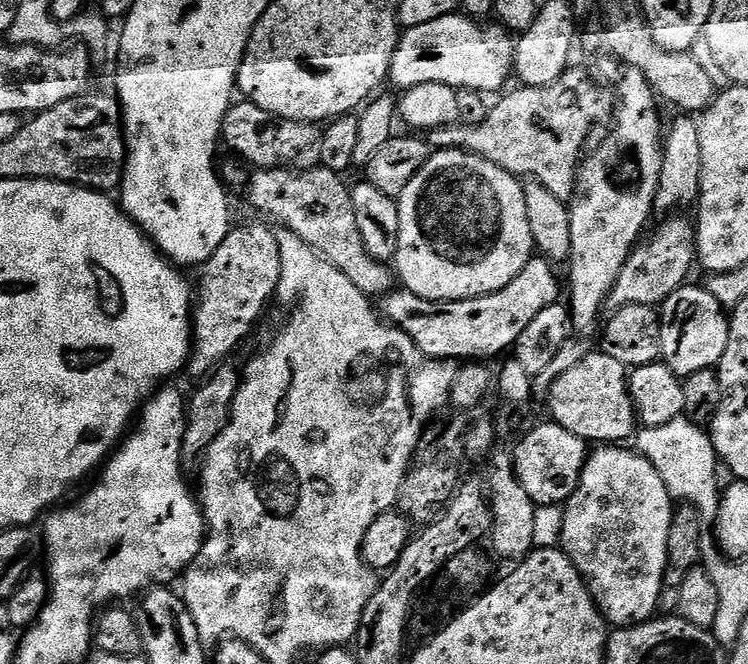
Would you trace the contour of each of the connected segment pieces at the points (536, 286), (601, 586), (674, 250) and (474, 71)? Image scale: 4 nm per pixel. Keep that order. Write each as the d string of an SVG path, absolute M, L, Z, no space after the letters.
M533 258L528 265L520 271L518 278L510 282L502 290L494 294L486 294L469 300L420 300L413 292L407 290L393 290L383 297L382 316L389 324L395 324L402 329L428 356L435 360L451 360L453 362L488 362L491 356L503 357L504 351L515 349L518 338L526 326L546 306L557 303L560 284L552 273L553 265L544 258Z
M600 446L589 455L584 464L584 469L580 475L578 486L574 490L572 497L566 501L562 508L563 524L560 528L559 547L568 555L570 562L579 570L584 578L584 583L588 586L597 608L600 609L601 616L612 626L627 626L629 624L643 624L644 621L653 619L657 615L656 607L660 604L660 595L664 592L664 580L668 573L668 543L670 542L670 522L674 511L674 499L668 492L662 478L657 470L651 465L646 457L636 450L627 452L624 446Z
M672 214L668 220L648 241L637 243L633 248L628 261L622 266L622 270L616 279L616 285L612 287L612 293L608 295L607 307L615 310L631 304L663 305L679 288L685 287L688 271L692 264L697 263L696 255L696 226L690 219L683 220L683 215Z
M455 12L405 29L391 59L389 81L403 91L414 85L438 82L457 90L464 88L481 94L499 93L514 70L515 41L504 26L496 22L488 23L480 23Z

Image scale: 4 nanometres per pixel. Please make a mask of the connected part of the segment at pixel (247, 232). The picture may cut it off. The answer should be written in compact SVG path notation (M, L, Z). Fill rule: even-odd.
M262 224L237 225L228 232L226 241L201 267L200 286L197 285L193 309L192 350L186 365L187 375L197 380L207 379L225 363L240 342L251 332L270 298L275 297L281 280L281 250L276 232Z

